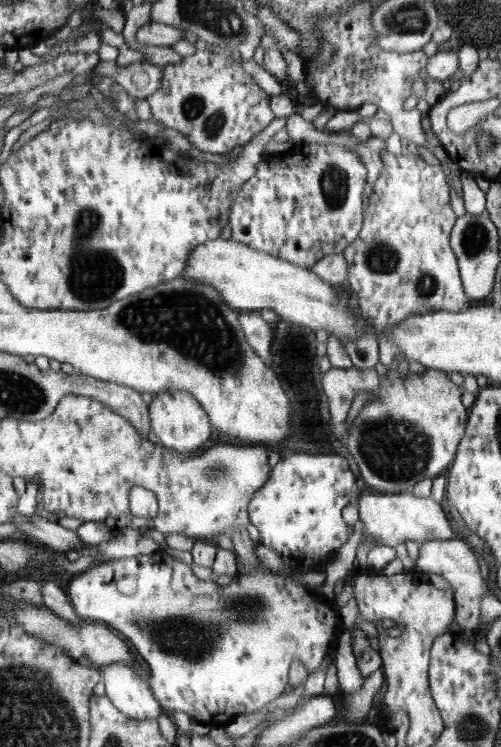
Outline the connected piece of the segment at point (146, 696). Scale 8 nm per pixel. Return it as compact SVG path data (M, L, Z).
M84 656L77 663L99 672L106 696L119 711L136 720L157 720L163 708L152 694L149 684L132 667L122 663L96 666Z

